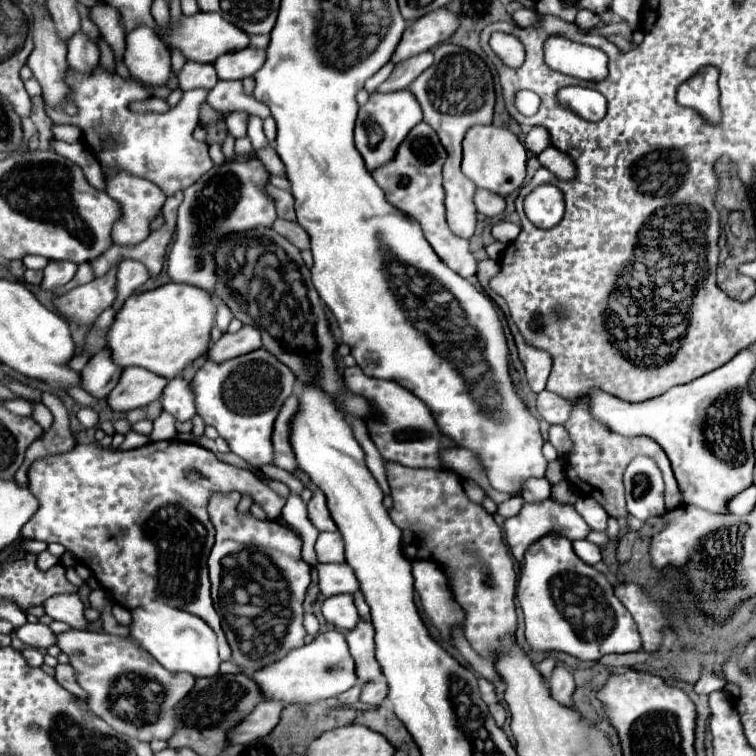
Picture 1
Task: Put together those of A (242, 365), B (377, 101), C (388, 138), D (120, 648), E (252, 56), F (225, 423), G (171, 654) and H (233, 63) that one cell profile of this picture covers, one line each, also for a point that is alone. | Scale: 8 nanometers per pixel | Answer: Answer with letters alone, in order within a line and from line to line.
A F
B C
D
E H
G

